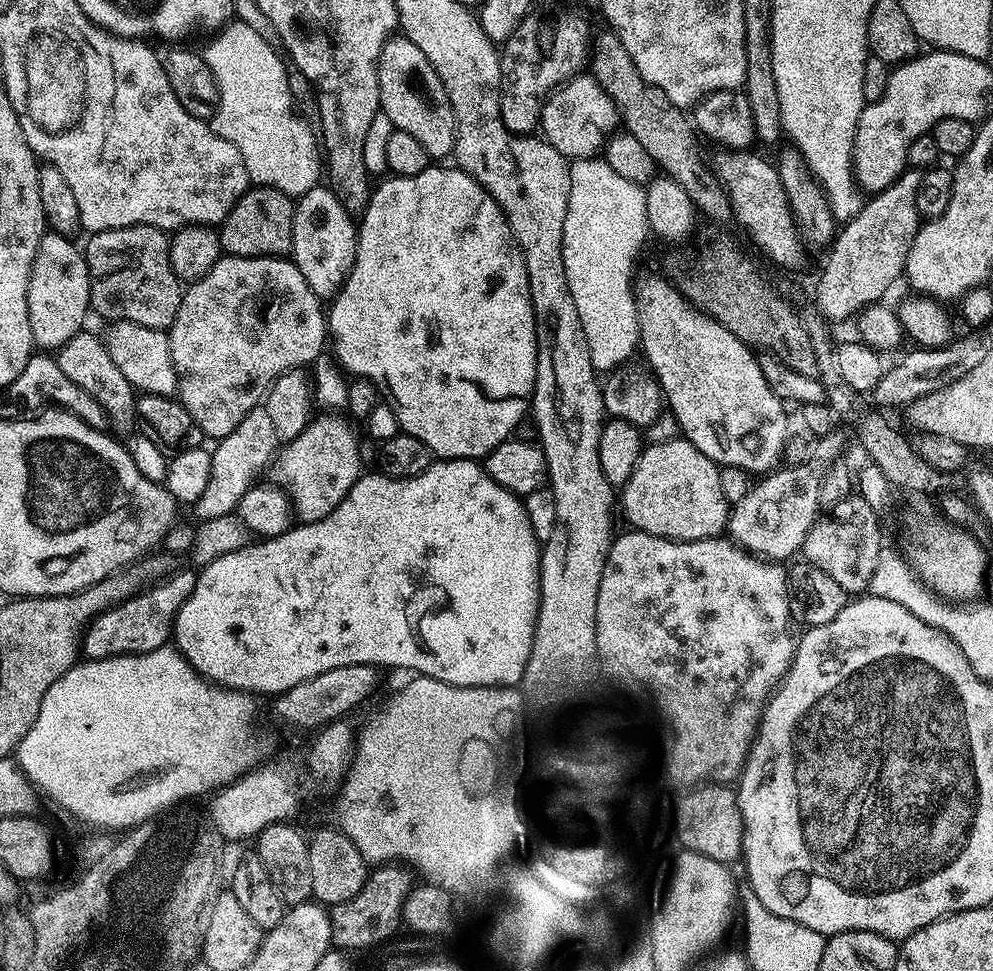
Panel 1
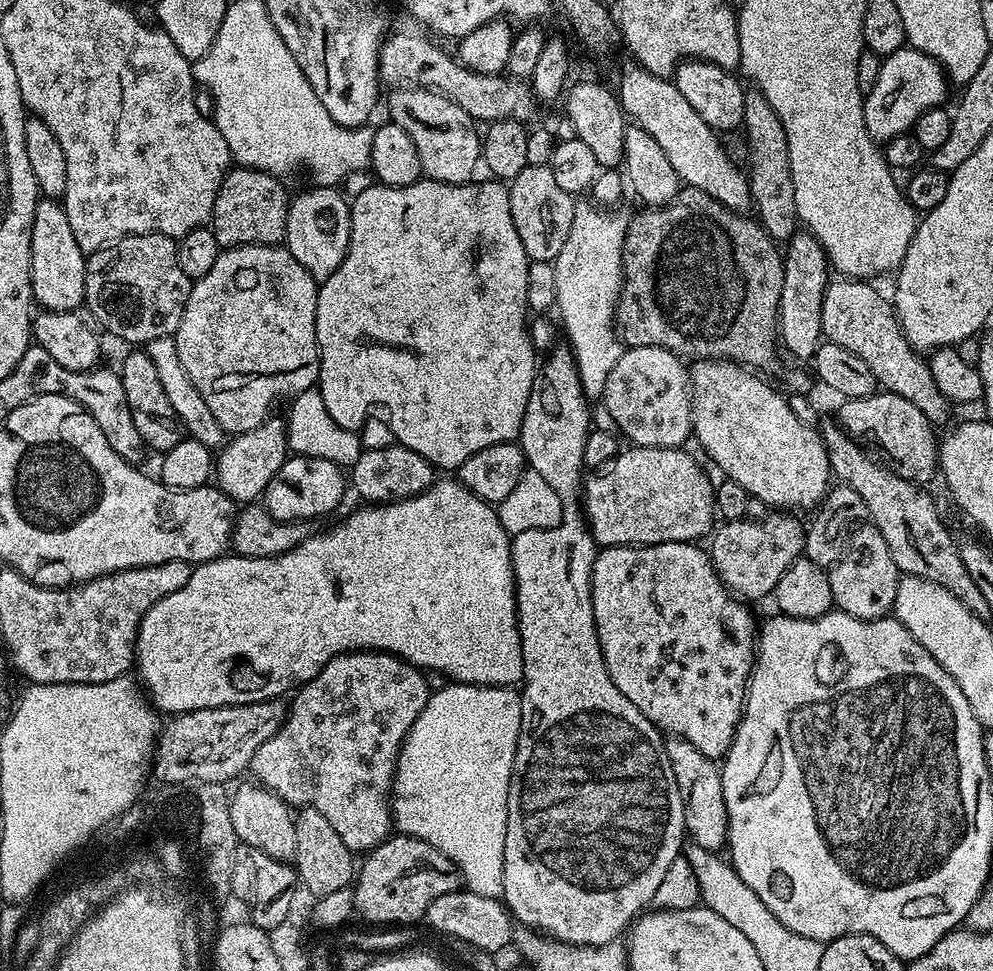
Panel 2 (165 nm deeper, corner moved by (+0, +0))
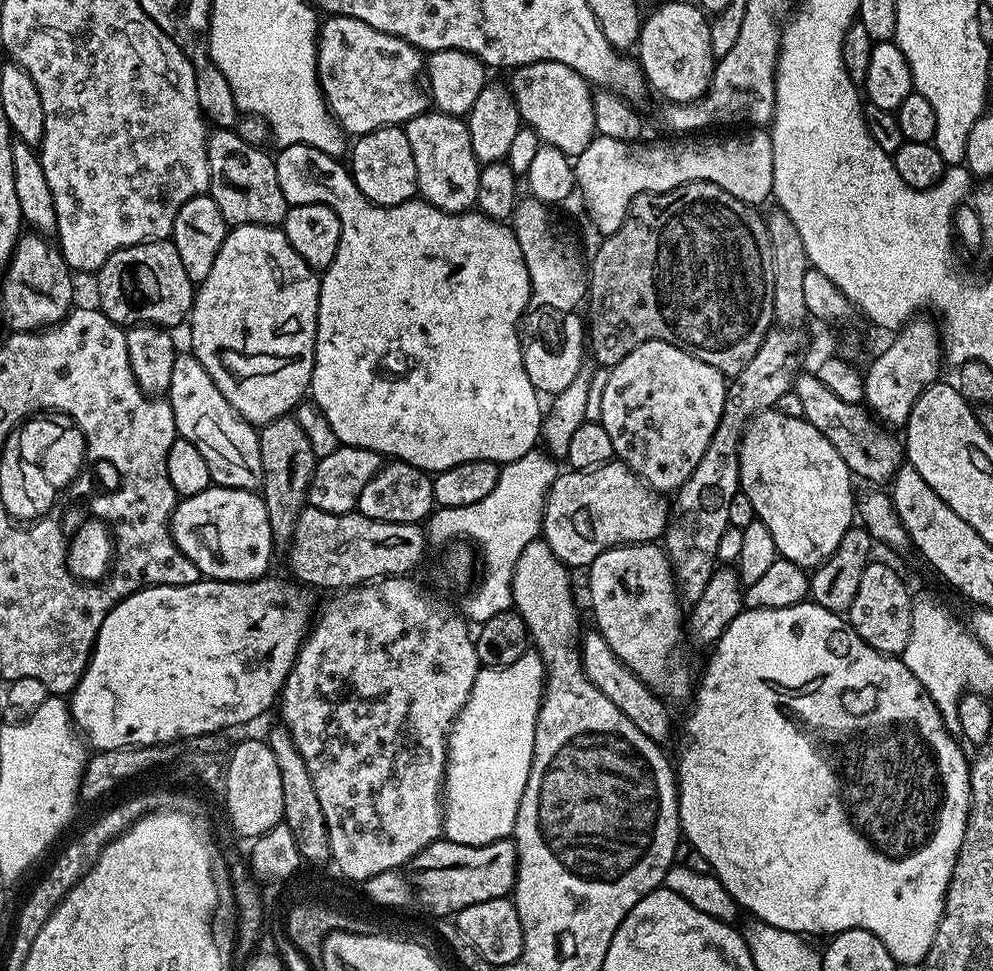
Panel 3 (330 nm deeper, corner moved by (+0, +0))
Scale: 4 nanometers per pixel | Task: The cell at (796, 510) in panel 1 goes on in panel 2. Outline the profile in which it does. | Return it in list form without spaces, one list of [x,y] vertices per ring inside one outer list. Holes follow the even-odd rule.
[[[772,512],[759,522],[747,518],[725,521],[713,531],[708,553],[720,580],[733,595],[748,602],[771,595],[782,574],[801,557],[806,530],[803,523],[792,516],[795,515]]]

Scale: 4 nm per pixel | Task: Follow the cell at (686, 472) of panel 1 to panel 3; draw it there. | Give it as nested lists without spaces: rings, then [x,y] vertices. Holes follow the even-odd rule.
[[[613,458],[600,468],[590,468],[587,472],[564,470],[557,475],[545,499],[542,539],[569,570],[587,569],[607,548],[619,544],[647,544],[656,542],[664,535],[670,519],[670,504],[655,488],[648,487],[635,472]]]

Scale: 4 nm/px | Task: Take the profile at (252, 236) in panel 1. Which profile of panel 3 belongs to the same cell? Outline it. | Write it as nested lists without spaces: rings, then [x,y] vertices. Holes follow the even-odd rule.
[[[216,128],[208,133],[208,161],[212,179],[210,194],[214,202],[218,202],[218,210],[222,210],[222,218],[230,226],[237,224],[283,225],[290,205],[282,194],[282,186],[278,186],[276,161],[271,155],[267,156],[264,150],[263,147],[247,144],[235,130],[230,128]]]

